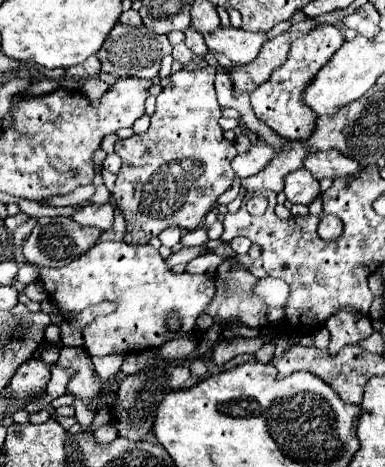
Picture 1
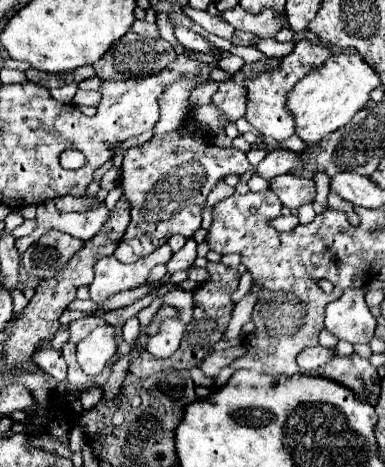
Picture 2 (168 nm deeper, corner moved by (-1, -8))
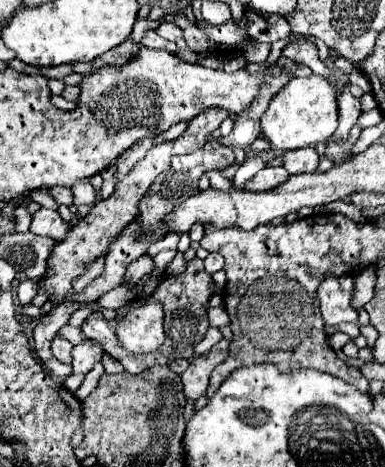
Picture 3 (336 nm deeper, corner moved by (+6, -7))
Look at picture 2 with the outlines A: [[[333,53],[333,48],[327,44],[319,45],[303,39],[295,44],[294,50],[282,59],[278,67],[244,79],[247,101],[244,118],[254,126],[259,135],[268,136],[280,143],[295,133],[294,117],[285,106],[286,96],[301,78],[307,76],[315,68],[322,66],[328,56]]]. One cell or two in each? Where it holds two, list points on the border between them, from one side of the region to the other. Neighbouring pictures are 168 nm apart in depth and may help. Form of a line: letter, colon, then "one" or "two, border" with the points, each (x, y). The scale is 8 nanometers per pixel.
A: one

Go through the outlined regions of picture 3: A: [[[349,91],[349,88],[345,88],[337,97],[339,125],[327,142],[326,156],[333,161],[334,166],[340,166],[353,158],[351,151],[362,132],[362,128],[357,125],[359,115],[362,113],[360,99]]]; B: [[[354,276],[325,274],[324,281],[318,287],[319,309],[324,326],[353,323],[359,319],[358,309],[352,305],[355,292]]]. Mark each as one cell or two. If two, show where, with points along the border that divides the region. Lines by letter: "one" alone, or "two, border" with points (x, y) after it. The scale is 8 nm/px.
A: two, border (356, 124), (349, 130), (343, 141), (328, 142)
B: one

